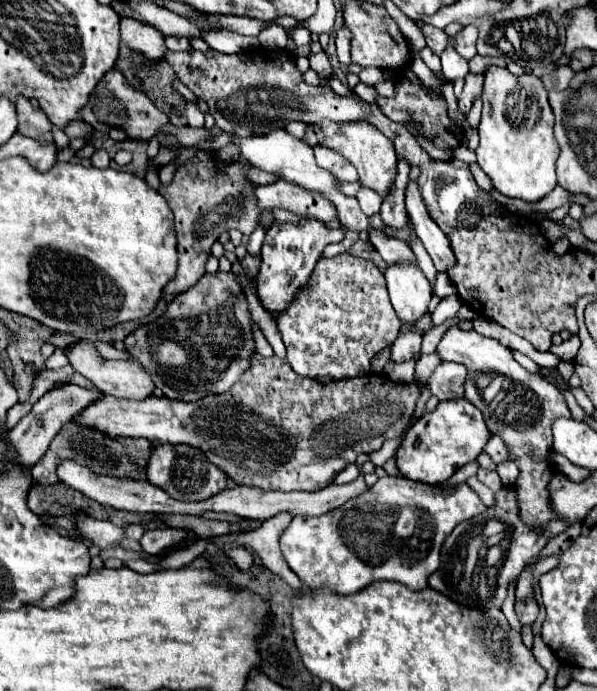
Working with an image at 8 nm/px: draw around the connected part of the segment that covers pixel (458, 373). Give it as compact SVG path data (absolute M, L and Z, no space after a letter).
M441 362L431 378L429 388L431 394L439 400L455 400L463 396L463 382L465 382L465 366L457 362Z

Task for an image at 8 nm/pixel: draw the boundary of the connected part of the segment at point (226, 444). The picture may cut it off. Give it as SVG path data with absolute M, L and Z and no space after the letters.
M255 354L249 372L245 372L245 376L225 394L205 396L197 402L169 400L165 396L149 396L145 400L117 400L113 396L101 396L83 410L81 418L85 424L101 428L101 432L109 432L109 436L147 438L151 444L169 442L199 448L235 484L279 492L315 492L329 486L335 476L345 470L345 466L355 462L359 454L375 452L385 440L401 436L413 416L417 398L419 390L415 382L393 382L385 374L371 372L361 378L321 384L319 380L295 374L287 360L279 360L277 356L263 358Z

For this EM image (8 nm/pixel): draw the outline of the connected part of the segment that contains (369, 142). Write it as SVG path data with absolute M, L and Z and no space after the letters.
M357 120L357 122L321 122L319 128L313 128L319 140L319 146L331 148L335 152L341 152L341 156L345 156L351 164L355 164L357 172L359 172L359 180L365 182L363 186L375 190L377 194L385 196L389 192L389 186L395 180L397 174L397 154L395 154L395 146L381 134L377 132L377 128L373 128L373 124L365 122L365 120Z

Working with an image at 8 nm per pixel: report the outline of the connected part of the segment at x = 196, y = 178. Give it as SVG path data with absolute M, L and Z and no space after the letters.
M187 160L181 164L171 180L171 184L161 184L159 194L167 200L171 212L175 214L175 232L177 232L177 254L179 268L175 278L163 288L163 298L177 296L187 288L195 286L199 278L205 274L205 264L211 254L213 242L217 242L219 234L237 228L243 234L251 234L257 220L259 208L253 196L253 184L249 184L243 176L243 170L249 164L237 160L235 164L219 164L217 160L209 162L193 162Z

